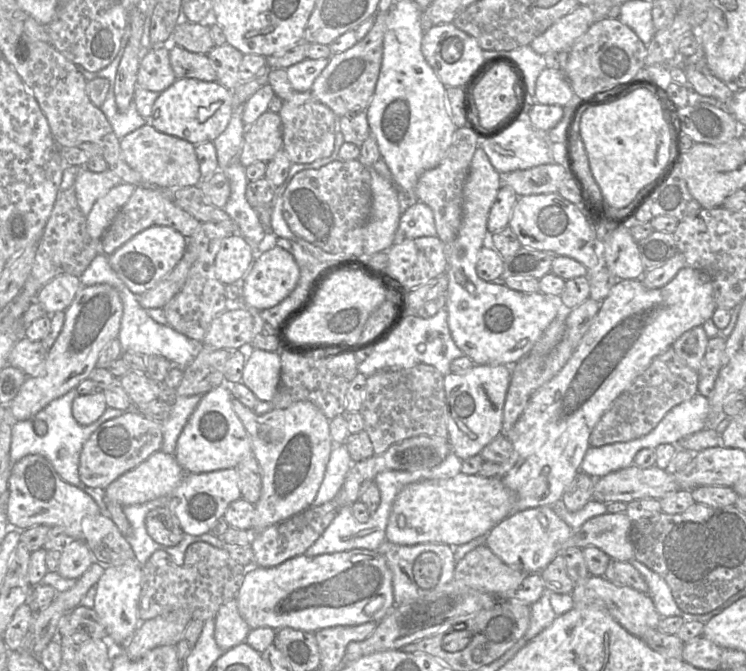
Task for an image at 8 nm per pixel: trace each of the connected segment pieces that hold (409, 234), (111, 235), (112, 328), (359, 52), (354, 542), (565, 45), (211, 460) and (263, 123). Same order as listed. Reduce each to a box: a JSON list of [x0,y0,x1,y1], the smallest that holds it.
[[394,197,437,244],[100,186,201,254],[7,284,123,421],[311,12,387,118],[304,506,386,557],[530,5,595,55],[175,384,252,474],[238,111,282,168]]

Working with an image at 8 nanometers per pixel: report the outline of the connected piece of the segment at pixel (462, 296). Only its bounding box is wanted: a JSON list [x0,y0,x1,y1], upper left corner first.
[446,147,558,366]

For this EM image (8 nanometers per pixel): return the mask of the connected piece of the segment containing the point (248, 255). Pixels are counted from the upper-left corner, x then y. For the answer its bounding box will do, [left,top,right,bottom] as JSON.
[215,232,252,285]

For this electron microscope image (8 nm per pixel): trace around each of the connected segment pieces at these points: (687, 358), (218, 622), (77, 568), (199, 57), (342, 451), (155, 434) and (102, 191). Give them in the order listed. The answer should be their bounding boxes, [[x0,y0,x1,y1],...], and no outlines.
[[672,326,709,372],[214,598,251,651],[58,540,94,579],[169,44,217,82],[311,445,353,506],[80,410,161,490],[60,165,123,217]]

